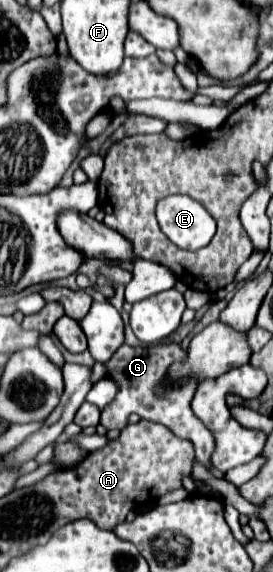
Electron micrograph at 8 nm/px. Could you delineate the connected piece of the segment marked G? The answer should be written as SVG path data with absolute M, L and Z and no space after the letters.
M166 343L166 345L150 345L150 347L128 347L122 345L114 357L106 363L108 367L108 375L118 383L118 395L116 399L104 407L102 417L100 417L100 425L104 425L106 429L124 429L126 427L126 419L130 413L138 413L142 419L148 419L152 423L162 423L166 425L172 433L176 433L178 437L184 437L188 441L194 443L196 449L196 459L210 469L212 467L212 451L216 447L216 441L212 439L212 433L208 431L208 427L204 427L204 423L200 423L200 419L196 419L196 415L190 409L190 401L196 389L196 381L188 379L184 381L184 387L178 387L170 393L166 393L164 397L154 397L152 391L154 387L164 381L166 369L178 361L184 359L184 349L176 343Z

